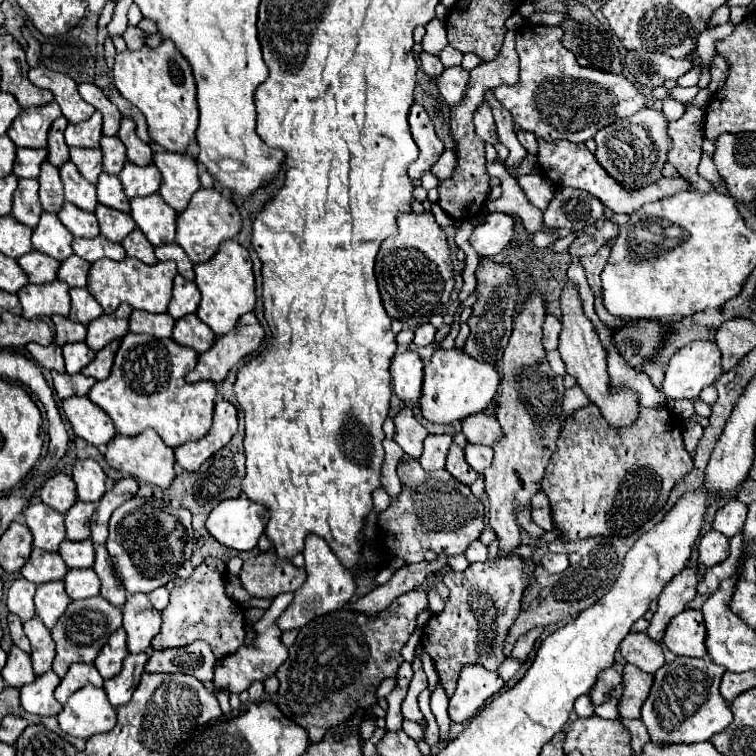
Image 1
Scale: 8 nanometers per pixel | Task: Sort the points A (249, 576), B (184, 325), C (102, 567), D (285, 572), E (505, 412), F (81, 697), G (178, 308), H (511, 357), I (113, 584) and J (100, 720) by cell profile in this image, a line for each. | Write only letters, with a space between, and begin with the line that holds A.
A D
B
C I
E H
F J
G

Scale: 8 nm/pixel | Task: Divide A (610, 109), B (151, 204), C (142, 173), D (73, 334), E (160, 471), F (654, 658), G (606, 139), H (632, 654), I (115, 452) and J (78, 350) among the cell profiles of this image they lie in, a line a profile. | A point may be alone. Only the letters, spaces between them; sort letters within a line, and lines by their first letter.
A
B
C
D
E I
F H
G
J

